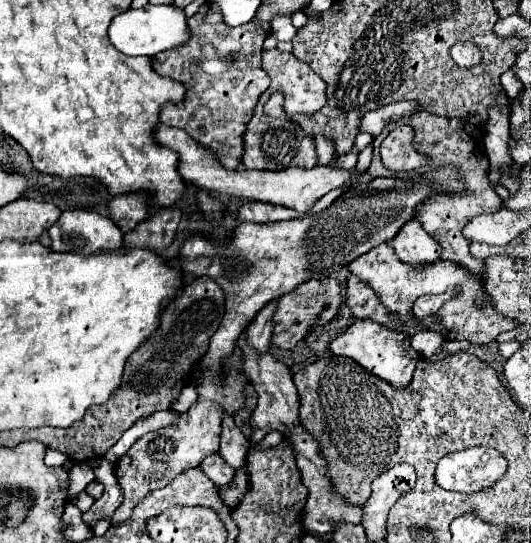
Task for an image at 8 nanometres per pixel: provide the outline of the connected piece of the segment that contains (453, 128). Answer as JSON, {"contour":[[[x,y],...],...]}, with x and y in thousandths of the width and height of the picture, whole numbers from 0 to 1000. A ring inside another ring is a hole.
{"contour":[[[791,204],[791,210],[780,210],[776,217],[768,221],[753,221],[736,225],[731,228],[731,236],[723,236],[708,254],[704,254],[704,287],[701,287],[701,302],[693,309],[693,320],[701,328],[708,324],[731,324],[731,328],[798,328],[798,320],[804,320],[812,313],[829,313],[836,308],[836,298],[855,298],[864,302],[863,313],[870,333],[881,346],[883,359],[876,361],[851,361],[847,357],[817,357],[798,376],[791,378],[785,387],[785,405],[791,405],[791,413],[798,416],[798,424],[836,457],[832,460],[832,479],[847,479],[847,483],[859,483],[866,486],[870,494],[878,494],[885,505],[900,505],[900,508],[911,508],[911,483],[896,479],[885,471],[881,464],[881,442],[874,438],[870,431],[870,420],[874,420],[874,409],[881,409],[881,401],[893,401],[893,394],[908,394],[908,390],[934,390],[945,383],[945,372],[938,365],[938,357],[930,354],[919,339],[917,311],[919,293],[911,280],[911,247],[908,239],[900,239],[896,232],[866,221],[866,217],[829,217],[829,214],[817,214],[817,210],[806,210],[806,206]],[[766,227],[776,239],[780,239],[778,269],[791,284],[798,284],[806,291],[808,306],[795,309],[795,319],[782,317],[753,317],[753,320],[742,320],[734,313],[723,309],[719,295],[716,295],[716,265],[719,258],[731,250],[731,247],[750,230]]]}

